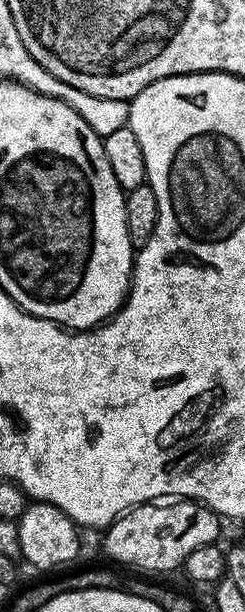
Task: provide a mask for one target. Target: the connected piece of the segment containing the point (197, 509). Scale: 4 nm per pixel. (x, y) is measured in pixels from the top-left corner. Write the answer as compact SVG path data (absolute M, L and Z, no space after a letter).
M162 500L157 504L143 502L141 506L131 506L106 527L101 535L102 550L112 561L119 562L114 563L119 567L134 572L147 570L150 573L147 575L162 576L158 574L181 571L196 548L215 545L219 541L221 524L219 515L205 504L189 500Z

